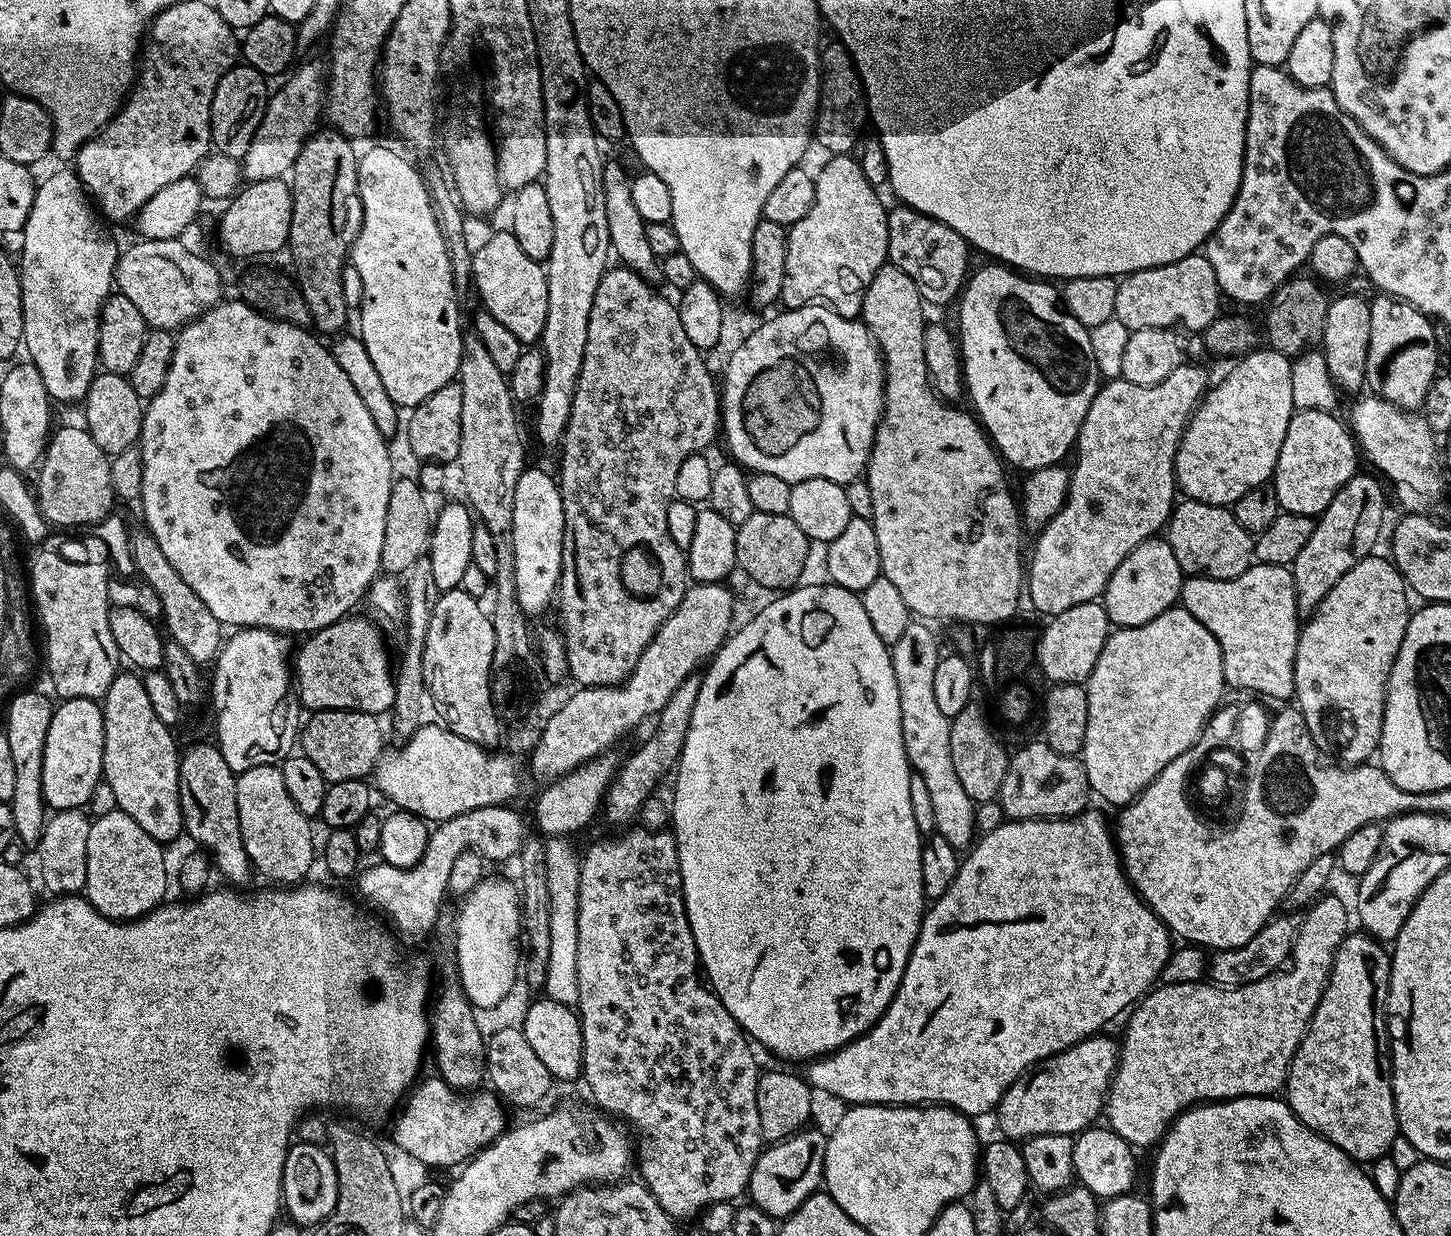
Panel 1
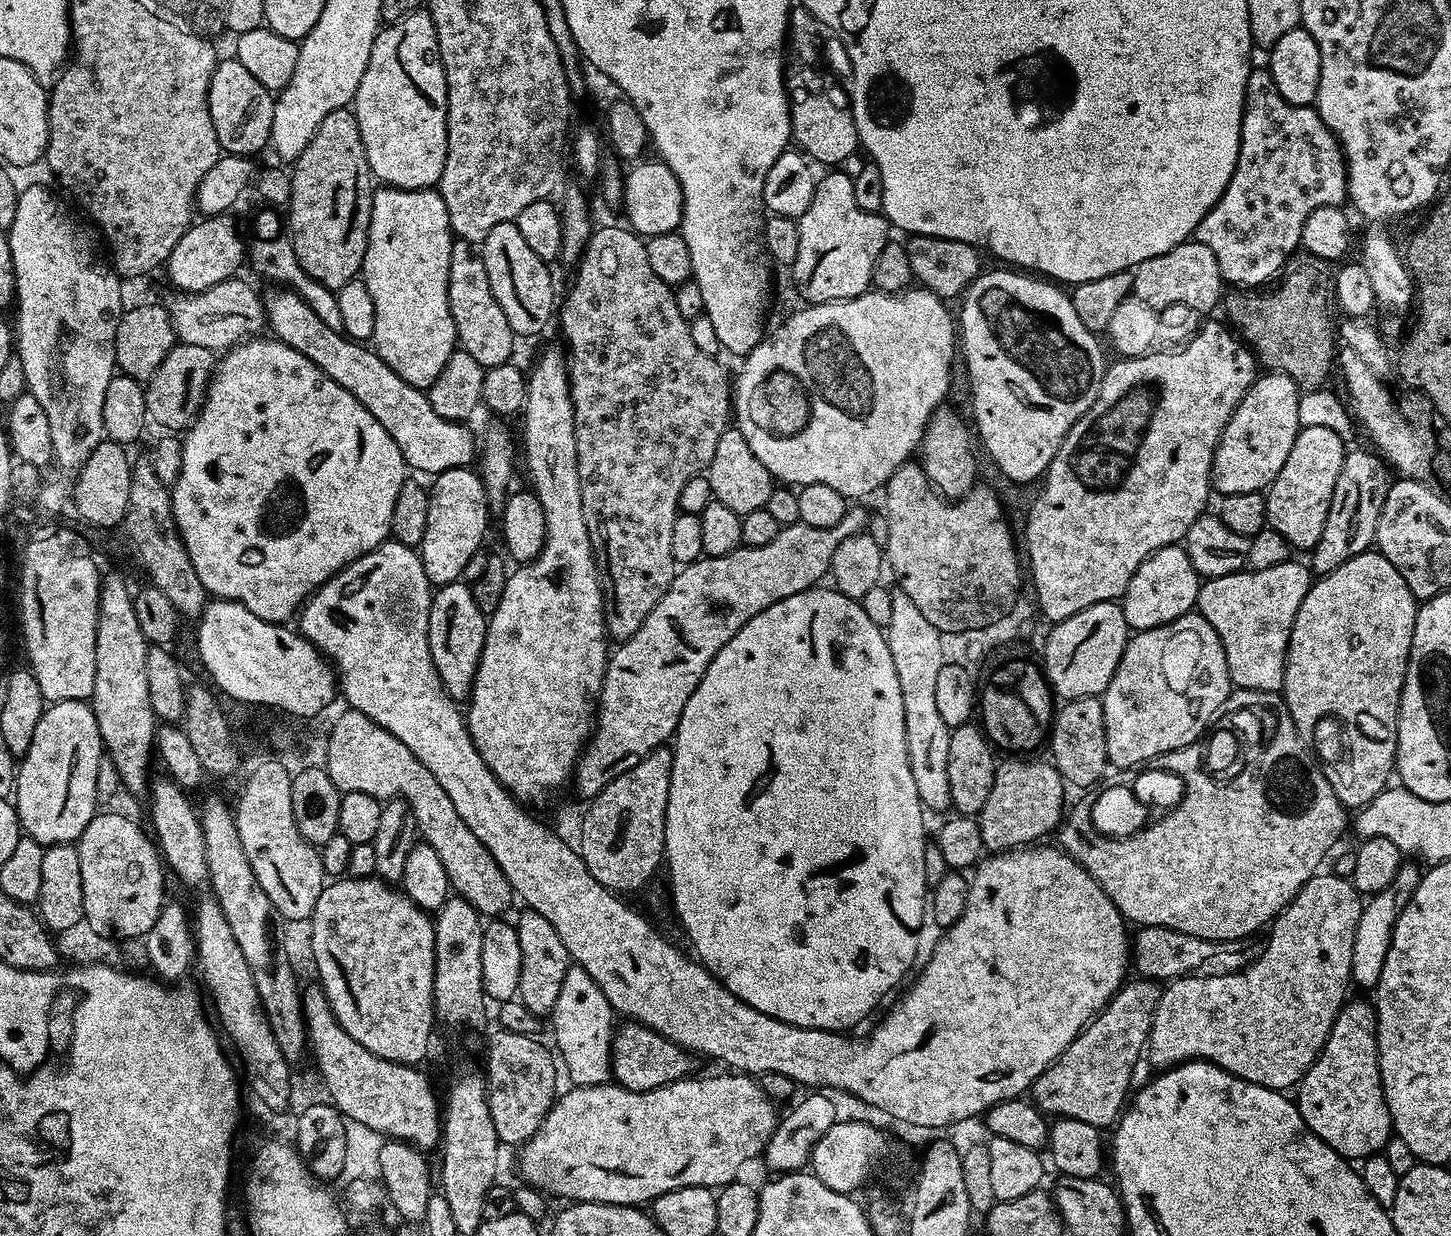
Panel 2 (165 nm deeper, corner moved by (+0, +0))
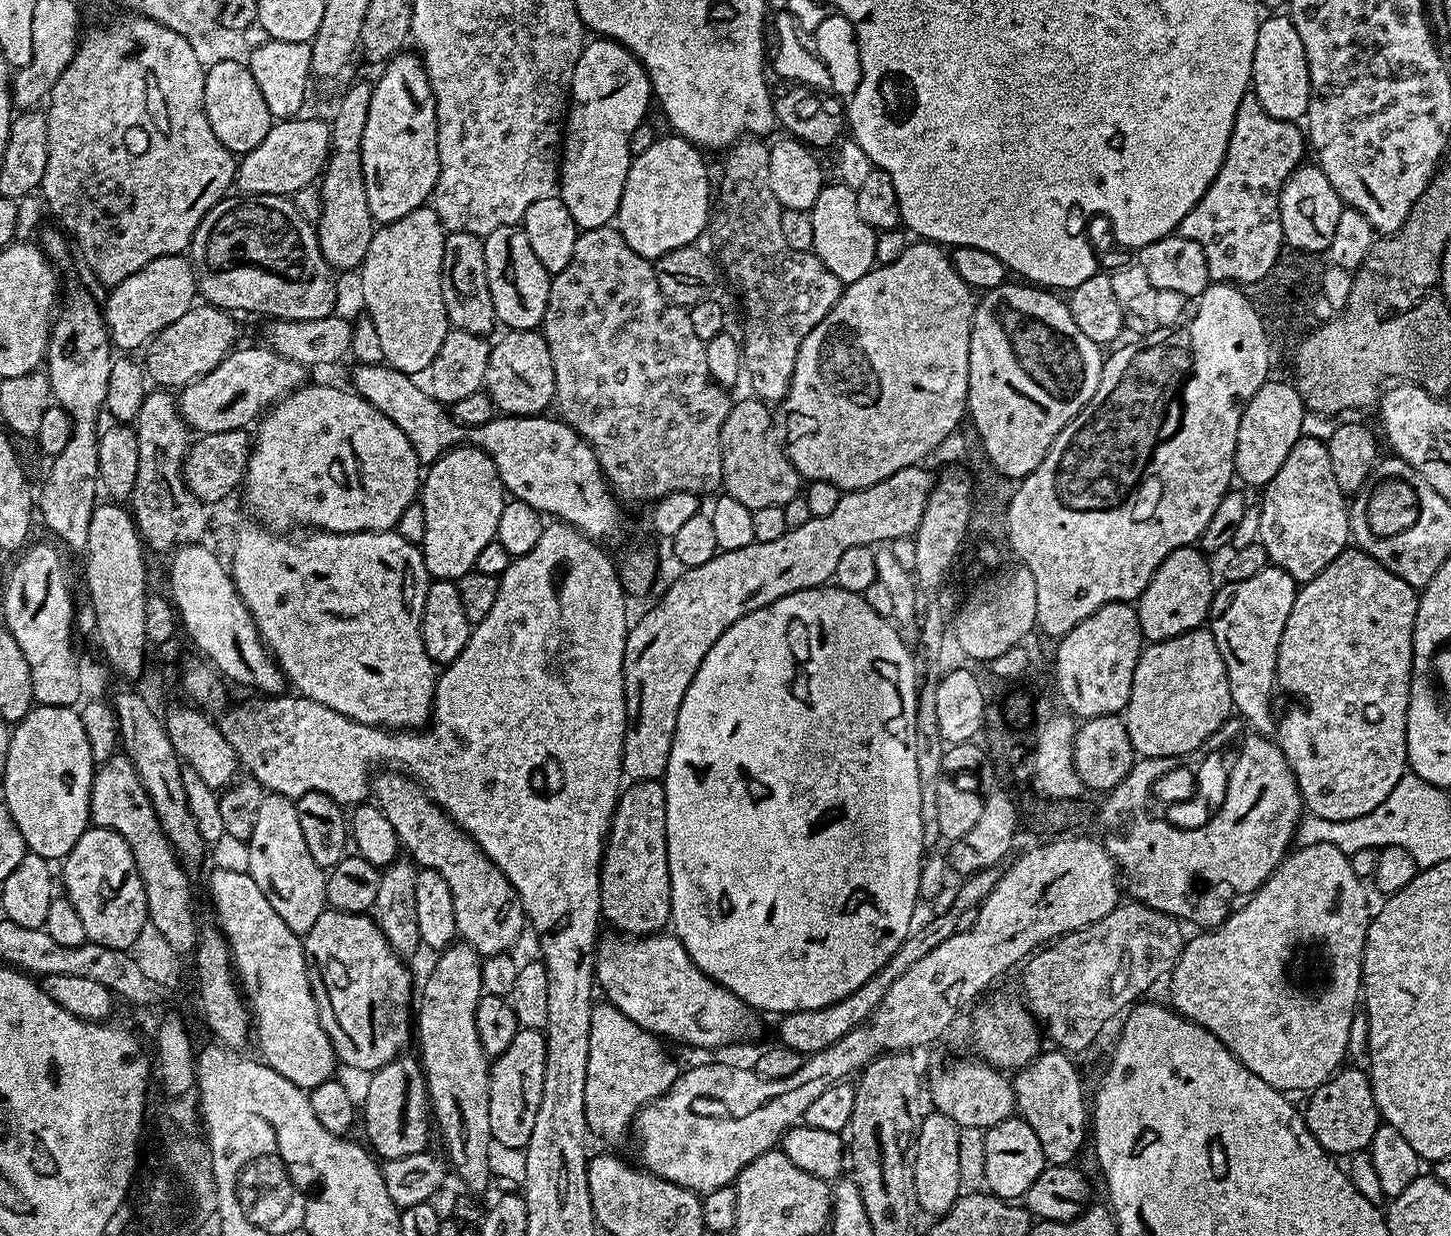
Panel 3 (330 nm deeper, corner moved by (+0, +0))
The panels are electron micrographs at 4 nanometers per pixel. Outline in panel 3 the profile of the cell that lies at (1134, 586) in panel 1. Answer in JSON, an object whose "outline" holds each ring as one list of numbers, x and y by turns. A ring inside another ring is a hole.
{"outline":[[1189,546,1171,552,1150,578,1146,590,1135,605,1140,635,1145,641,1169,640,1183,632,1201,627,1212,610,1214,583,1209,557,1199,547]]}

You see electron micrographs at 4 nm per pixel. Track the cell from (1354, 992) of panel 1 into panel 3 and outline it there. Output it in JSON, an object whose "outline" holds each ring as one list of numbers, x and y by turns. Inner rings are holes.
{"outline":[[1341,1067,1335,1076,1318,1086,1316,1091,1307,1097,1308,1109,1305,1107,1302,1112,1306,1127,1312,1131,1313,1141,1330,1154,1365,1151,1382,1123,1381,1114,1374,1102,1369,1073,1363,1067,1348,1067]]}

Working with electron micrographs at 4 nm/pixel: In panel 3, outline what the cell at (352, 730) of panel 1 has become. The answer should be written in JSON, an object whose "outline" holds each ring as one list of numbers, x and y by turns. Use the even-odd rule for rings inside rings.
{"outline":[[384,770,381,774,373,775,370,781,370,796,376,807,390,818,390,826,394,826,394,834,398,834,401,849,420,868,429,868,442,878,446,878,446,886,450,886,450,898,454,898,454,922,459,939,469,944,481,957,502,954,512,950,516,939,526,932,526,917,520,895,512,891,508,879,490,862,488,855,477,846,457,824,448,817,444,809,432,801,432,797,412,779,411,776,400,770]]}

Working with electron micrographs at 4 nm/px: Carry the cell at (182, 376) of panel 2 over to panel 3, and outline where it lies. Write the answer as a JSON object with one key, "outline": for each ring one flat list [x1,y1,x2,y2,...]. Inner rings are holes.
{"outline":[[267,346,237,347,205,376,188,384,178,396,181,416,193,433,229,432,247,429,261,419,262,413,285,394,305,383,306,369,290,358,282,358]]}

